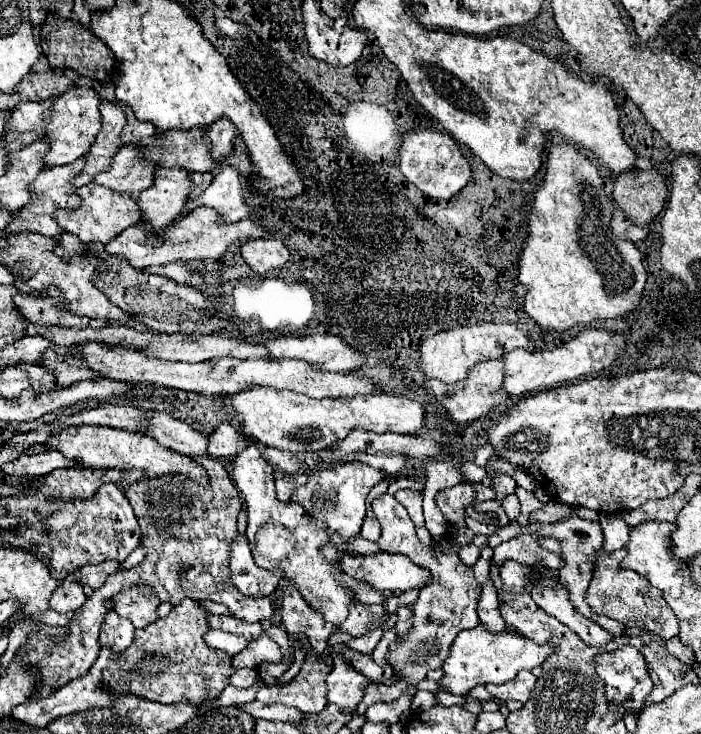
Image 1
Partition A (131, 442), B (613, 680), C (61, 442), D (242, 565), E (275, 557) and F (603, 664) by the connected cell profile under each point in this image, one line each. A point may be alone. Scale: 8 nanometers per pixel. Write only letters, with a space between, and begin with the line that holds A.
A C
B F
D
E

